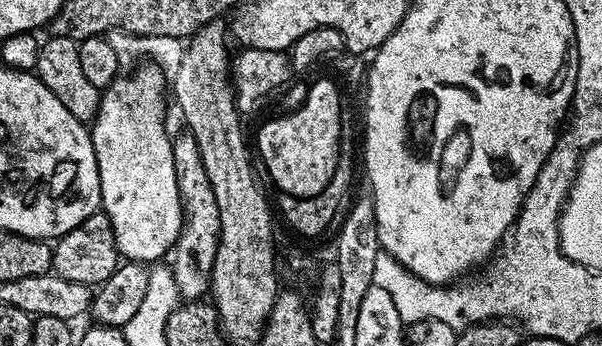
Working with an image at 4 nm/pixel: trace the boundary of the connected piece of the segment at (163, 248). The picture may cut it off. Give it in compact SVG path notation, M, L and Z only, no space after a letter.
M142 63L135 73L119 75L117 79L106 89L101 90L102 98L97 115L94 116L92 124L89 126L92 147L96 151L96 163L100 171L100 195L102 196L101 212L108 215L112 223L112 231L116 235L116 247L119 254L126 261L141 261L143 263L158 263L163 260L173 250L176 239L182 230L182 207L180 191L177 190L176 170L173 167L173 143L171 134L166 134L166 101L168 105L168 80L161 69L154 63Z

